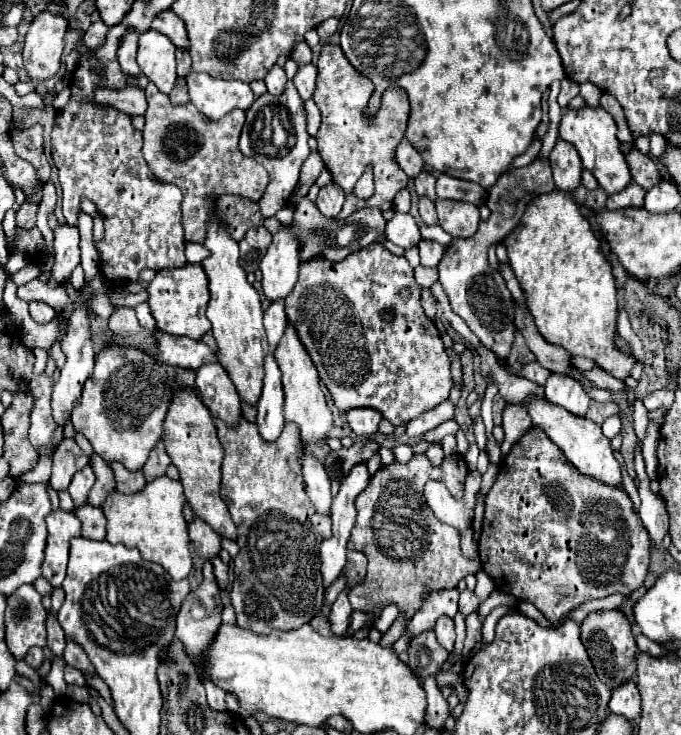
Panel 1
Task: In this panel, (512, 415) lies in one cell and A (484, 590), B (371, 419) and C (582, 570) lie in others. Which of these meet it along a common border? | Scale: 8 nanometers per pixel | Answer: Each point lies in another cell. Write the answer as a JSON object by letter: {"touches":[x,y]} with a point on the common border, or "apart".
{"A":"apart","B":"apart","C":{"touches":[515,442]}}

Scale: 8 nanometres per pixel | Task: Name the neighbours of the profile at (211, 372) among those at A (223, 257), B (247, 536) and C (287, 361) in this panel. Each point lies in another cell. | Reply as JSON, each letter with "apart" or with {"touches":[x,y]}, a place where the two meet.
{"A":{"touches":[230,380]},"B":{"touches":[226,425]},"C":"apart"}

